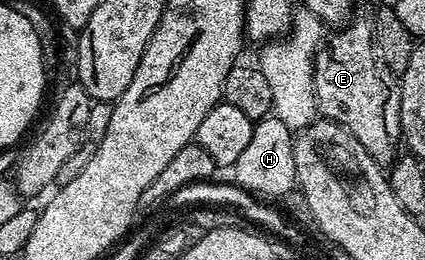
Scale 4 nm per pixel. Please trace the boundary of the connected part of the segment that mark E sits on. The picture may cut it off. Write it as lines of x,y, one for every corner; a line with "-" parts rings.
351,23
343,27
339,36
334,36
325,45
324,51
317,57
314,66
314,89
318,111
325,119
335,120
344,126
358,139
360,146
368,150
368,154
379,164
386,166
399,155
400,141
402,140
402,126
400,124
400,90
398,89
399,77
384,66
379,60
369,27
362,24

